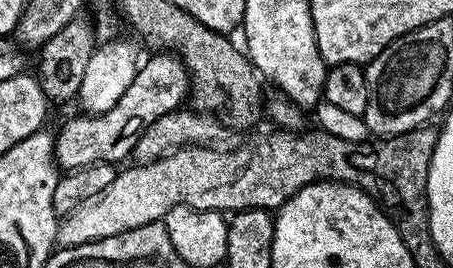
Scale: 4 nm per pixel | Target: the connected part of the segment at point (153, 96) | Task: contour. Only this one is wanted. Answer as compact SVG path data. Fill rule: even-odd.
M153 53L146 63L140 64L131 85L127 85L127 93L119 97L119 101L102 115L77 113L61 128L56 128L53 141L53 158L58 168L68 173L78 171L81 167L90 167L92 163L120 164L120 159L129 159L137 139L159 117L178 110L181 103L186 102L189 95L189 71L181 64L181 60L172 53Z

